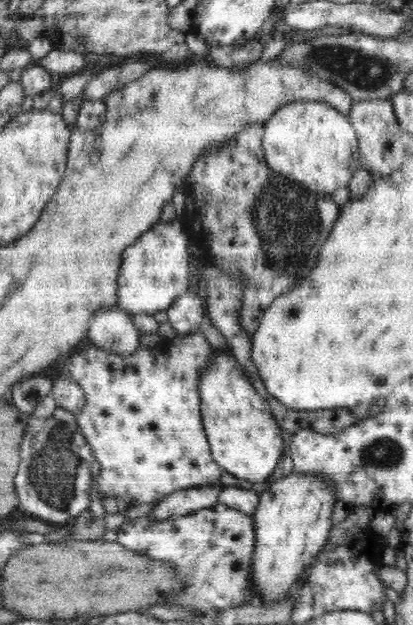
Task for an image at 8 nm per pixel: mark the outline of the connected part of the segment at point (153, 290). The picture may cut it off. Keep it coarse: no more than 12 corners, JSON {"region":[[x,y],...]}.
{"region":[[179,219],[122,253],[117,307],[155,314],[191,277]]}

